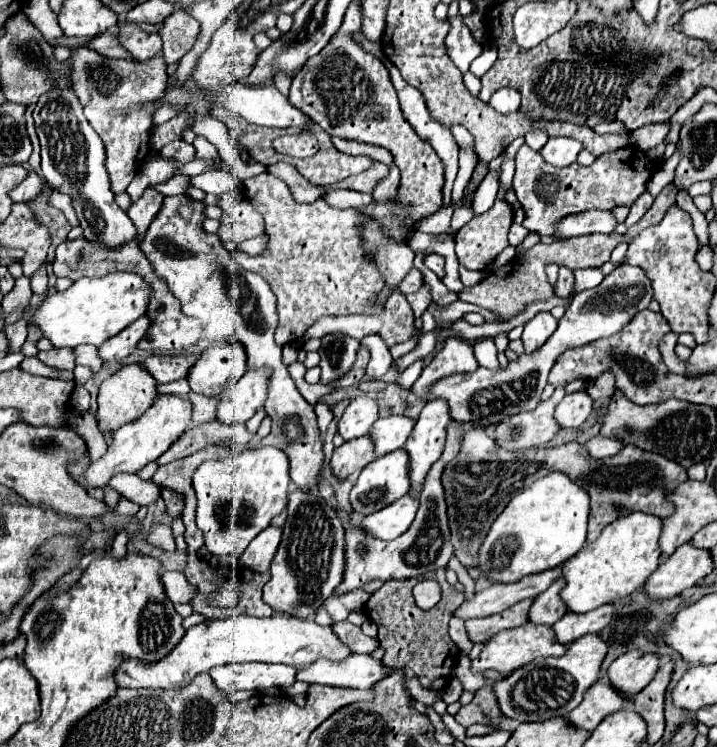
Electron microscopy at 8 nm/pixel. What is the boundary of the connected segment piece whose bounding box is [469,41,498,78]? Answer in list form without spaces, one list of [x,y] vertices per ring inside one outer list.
[[[489,41],[484,44],[483,51],[470,65],[469,71],[480,78],[495,63],[498,57],[497,45],[495,41]]]

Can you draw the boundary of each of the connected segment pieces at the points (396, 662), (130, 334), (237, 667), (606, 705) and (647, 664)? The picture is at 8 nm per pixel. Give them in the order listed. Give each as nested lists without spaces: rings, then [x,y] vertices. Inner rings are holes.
[[[445,567],[435,569],[421,579],[433,579],[441,585],[441,601],[431,609],[419,609],[413,597],[413,585],[421,579],[405,579],[405,581],[387,581],[379,591],[371,595],[365,603],[365,613],[379,627],[379,644],[384,649],[383,661],[387,667],[407,667],[414,671],[421,685],[425,688],[443,691],[451,681],[451,669],[455,665],[459,649],[451,641],[448,633],[448,623],[453,609],[463,603],[463,593],[457,593],[445,579]],[[447,667],[447,669],[445,669]]]
[[[147,315],[139,317],[127,329],[123,329],[123,333],[117,333],[115,337],[111,337],[109,341],[105,341],[99,347],[101,359],[103,361],[119,361],[119,359],[125,359],[129,353],[135,351],[139,339],[147,333],[149,327],[151,327],[151,317],[147,317]]]
[[[229,663],[209,671],[217,687],[227,693],[241,689],[265,691],[269,687],[289,687],[296,681],[296,670],[288,665],[273,663]]]
[[[597,681],[595,685],[591,685],[591,689],[587,689],[581,705],[575,707],[567,715],[567,719],[575,727],[593,731],[607,715],[621,711],[625,707],[631,707],[631,705],[633,705],[633,699],[623,701],[623,697],[619,697],[619,693],[615,693],[615,689],[607,685],[607,681]]]
[[[631,649],[631,653],[623,653],[609,665],[609,681],[627,697],[639,693],[657,673],[659,655],[655,653],[639,653],[639,649]]]

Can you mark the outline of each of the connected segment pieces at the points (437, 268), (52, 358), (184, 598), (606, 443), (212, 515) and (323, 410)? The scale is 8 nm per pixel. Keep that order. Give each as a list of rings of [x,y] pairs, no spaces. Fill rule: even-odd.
[[[429,253],[427,257],[425,257],[425,267],[427,269],[431,269],[437,277],[443,277],[443,265],[445,265],[445,261],[443,261],[443,257],[439,257],[437,253]]]
[[[51,349],[51,351],[39,351],[37,357],[43,363],[59,369],[73,369],[75,367],[75,357],[71,349]]]
[[[165,571],[161,575],[161,581],[165,585],[165,593],[173,603],[191,603],[197,589],[191,589],[191,583],[185,579],[181,571]]]
[[[597,435],[597,437],[593,437],[593,439],[587,441],[587,451],[589,451],[589,455],[595,457],[595,459],[611,457],[611,455],[615,455],[621,447],[623,447],[621,441],[605,439],[605,437],[601,437],[601,435]]]
[[[245,445],[225,459],[199,465],[193,475],[193,487],[197,493],[197,527],[205,535],[207,549],[213,555],[241,557],[253,537],[287,507],[289,483],[287,455],[275,447]]]
[[[319,401],[315,405],[315,413],[317,413],[317,419],[319,419],[319,431],[321,431],[321,435],[325,435],[325,429],[333,419],[333,407],[323,403],[323,401]]]

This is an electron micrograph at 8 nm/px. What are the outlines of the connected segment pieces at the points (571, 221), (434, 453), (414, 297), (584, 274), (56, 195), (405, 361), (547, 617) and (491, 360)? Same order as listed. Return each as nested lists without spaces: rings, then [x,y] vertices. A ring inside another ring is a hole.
[[[583,211],[559,219],[559,229],[555,229],[555,239],[569,239],[587,233],[611,233],[617,225],[609,211]]]
[[[441,397],[429,399],[413,427],[413,433],[407,439],[407,453],[411,457],[411,495],[417,495],[421,491],[423,479],[431,465],[441,457],[443,453],[443,441],[445,441],[445,429],[451,421],[451,415],[447,413],[447,401]]]
[[[423,285],[423,289],[419,289],[417,293],[406,295],[406,299],[411,303],[413,311],[415,311],[415,317],[417,321],[421,319],[421,313],[427,309],[427,305],[431,303],[431,293],[429,293],[429,287]]]
[[[591,267],[591,269],[575,269],[573,271],[575,275],[575,289],[571,293],[571,297],[579,291],[585,291],[585,289],[593,289],[597,287],[601,281],[603,281],[603,273],[599,267]]]
[[[53,191],[53,195],[51,195],[51,199],[49,199],[49,201],[65,213],[65,217],[67,217],[67,221],[69,221],[69,225],[71,225],[71,227],[75,227],[75,225],[77,225],[77,217],[75,217],[75,211],[71,209],[71,199],[69,199],[67,195],[61,195],[59,191]]]
[[[435,327],[435,329],[427,331],[427,333],[423,333],[419,347],[415,347],[413,351],[409,351],[407,355],[403,355],[401,359],[395,361],[397,367],[399,367],[399,371],[403,371],[405,367],[409,367],[415,359],[419,359],[419,357],[427,357],[427,355],[435,349],[435,345],[437,345],[437,335],[439,335],[441,331],[443,331],[443,327]]]
[[[559,577],[547,591],[543,591],[541,595],[535,597],[535,603],[531,605],[531,611],[529,611],[529,621],[553,625],[569,611],[561,599],[563,585],[565,585],[565,579]]]
[[[481,337],[475,343],[475,357],[477,357],[480,366],[499,369],[497,349],[495,349],[495,343],[493,343],[493,337]]]

